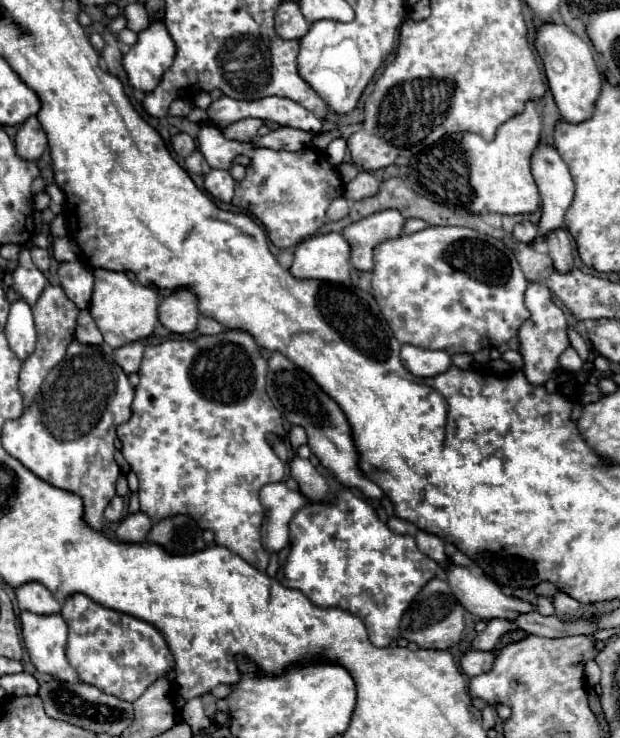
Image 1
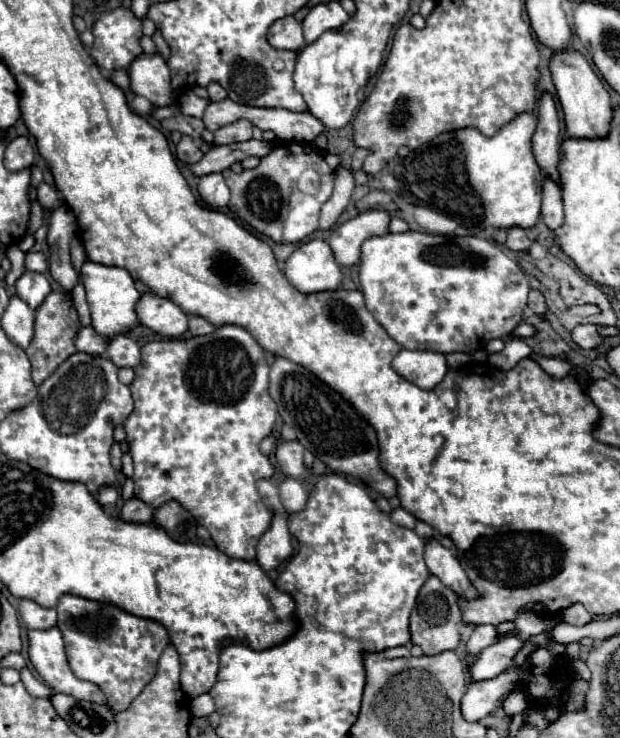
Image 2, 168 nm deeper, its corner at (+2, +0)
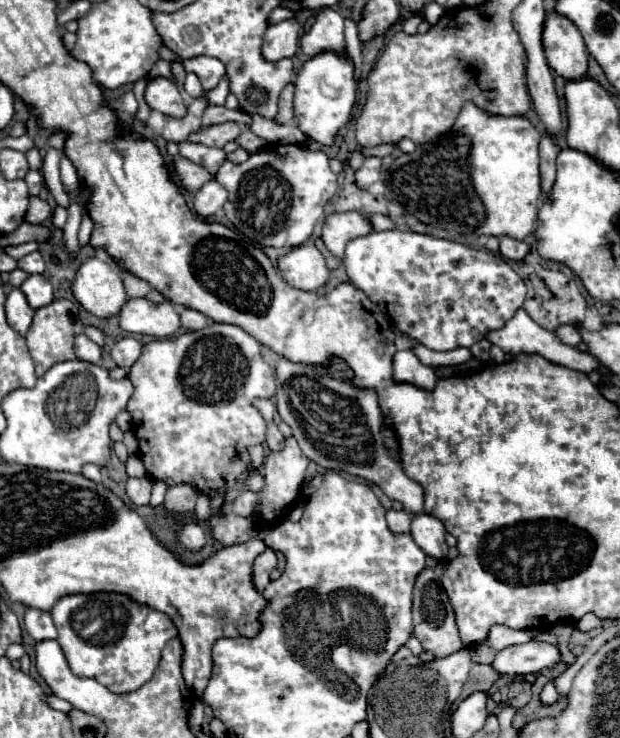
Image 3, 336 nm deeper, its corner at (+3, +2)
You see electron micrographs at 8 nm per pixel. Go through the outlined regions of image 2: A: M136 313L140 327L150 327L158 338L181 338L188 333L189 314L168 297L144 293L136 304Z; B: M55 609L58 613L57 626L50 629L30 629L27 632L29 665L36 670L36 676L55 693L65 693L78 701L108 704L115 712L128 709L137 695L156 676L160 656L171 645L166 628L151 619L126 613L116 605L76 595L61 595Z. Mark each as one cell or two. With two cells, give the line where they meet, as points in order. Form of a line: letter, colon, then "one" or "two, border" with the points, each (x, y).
A: one
B: two, border (57, 626), (63, 640), (69, 668), (79, 678), (93, 682), (103, 693), (107, 703)

